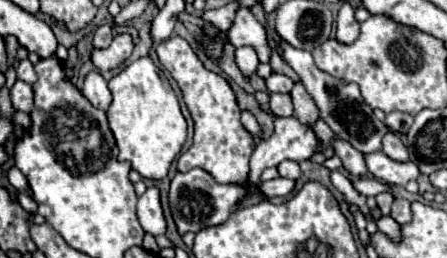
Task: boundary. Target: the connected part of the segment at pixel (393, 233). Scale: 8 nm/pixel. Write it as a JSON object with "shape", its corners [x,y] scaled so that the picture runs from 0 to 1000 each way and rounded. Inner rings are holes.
{"shape":[[[855,833],[850,849],[841,849],[841,880],[846,880],[855,903],[872,911],[872,926],[881,926],[881,934],[899,926],[899,919],[895,919],[895,872],[890,872],[877,841],[868,841],[868,833]]]}

